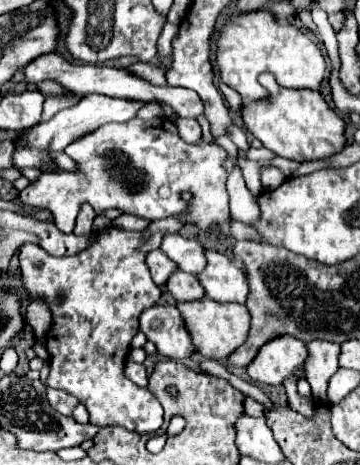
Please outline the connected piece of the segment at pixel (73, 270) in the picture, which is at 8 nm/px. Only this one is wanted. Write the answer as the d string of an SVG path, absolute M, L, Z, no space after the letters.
M109 226L93 232L93 242L85 250L81 250L81 254L69 258L55 258L47 254L39 244L29 242L25 244L25 258L21 264L23 290L27 292L29 300L43 298L53 314L51 328L45 336L45 348L51 358L51 372L45 384L79 398L81 404L85 404L95 426L125 426L141 434L153 434L163 424L163 408L157 398L149 390L133 384L123 374L125 360L131 350L131 340L139 332L139 314L143 314L149 306L155 306L161 296L161 290L151 280L149 268L145 264L147 254L139 252L139 248L149 238L151 232L147 230L133 232Z

